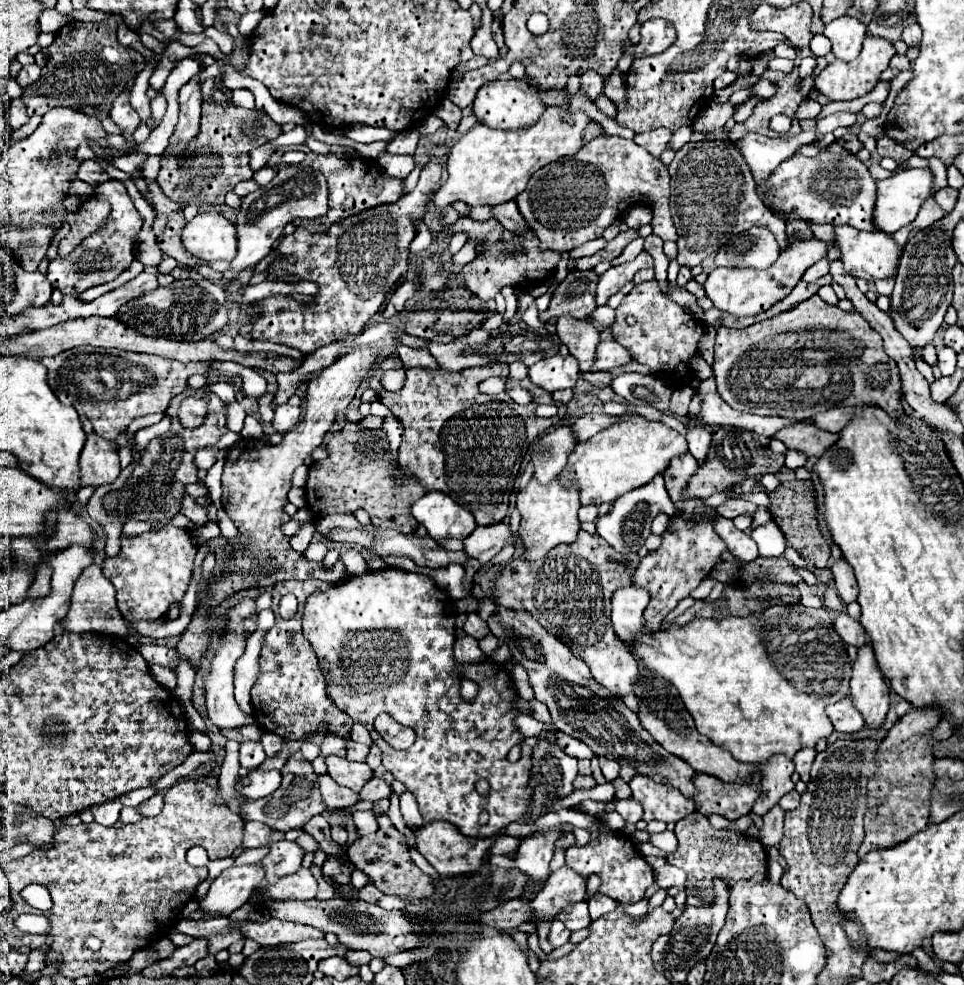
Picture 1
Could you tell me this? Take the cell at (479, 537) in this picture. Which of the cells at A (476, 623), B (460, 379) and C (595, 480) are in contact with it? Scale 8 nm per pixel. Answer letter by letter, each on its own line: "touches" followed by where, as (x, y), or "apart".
A: apart
B: touches (489, 524)
C: apart

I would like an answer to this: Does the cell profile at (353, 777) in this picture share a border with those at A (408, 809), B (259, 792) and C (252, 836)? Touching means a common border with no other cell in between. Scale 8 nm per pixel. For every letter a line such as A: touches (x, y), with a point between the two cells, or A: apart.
A: apart
B: apart
C: apart

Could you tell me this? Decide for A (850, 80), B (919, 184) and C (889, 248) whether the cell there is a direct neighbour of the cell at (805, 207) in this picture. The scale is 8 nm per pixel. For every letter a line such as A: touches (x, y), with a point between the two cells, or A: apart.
A: apart
B: touches (874, 206)
C: touches (855, 228)

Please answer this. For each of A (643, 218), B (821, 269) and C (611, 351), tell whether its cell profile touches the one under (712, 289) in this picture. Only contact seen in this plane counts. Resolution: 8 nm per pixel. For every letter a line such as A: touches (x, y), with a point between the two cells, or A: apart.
A: apart
B: touches (810, 266)
C: apart

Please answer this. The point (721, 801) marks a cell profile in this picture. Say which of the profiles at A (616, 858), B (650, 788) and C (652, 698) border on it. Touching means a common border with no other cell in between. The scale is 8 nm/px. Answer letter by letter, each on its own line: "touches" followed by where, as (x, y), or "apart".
A: apart
B: touches (694, 803)
C: touches (720, 778)

